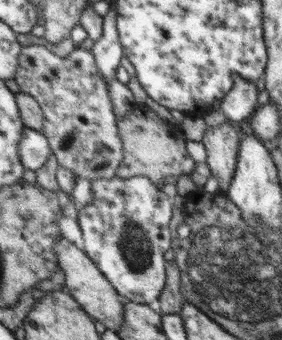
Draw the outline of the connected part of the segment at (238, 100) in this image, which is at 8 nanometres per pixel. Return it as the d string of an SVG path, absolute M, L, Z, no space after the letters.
M235 78L229 93L223 96L219 109L228 121L238 123L259 105L257 93L253 82Z

